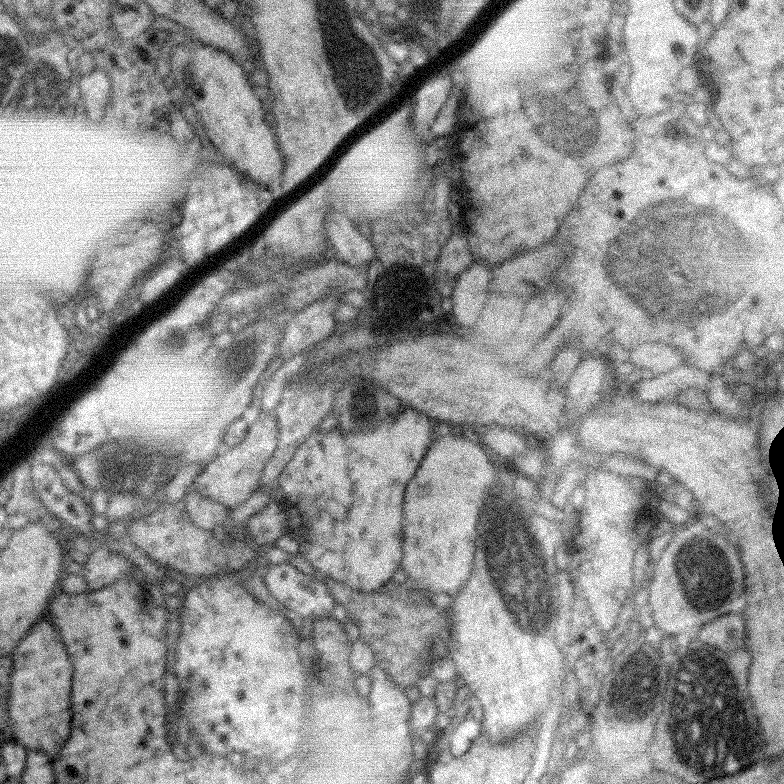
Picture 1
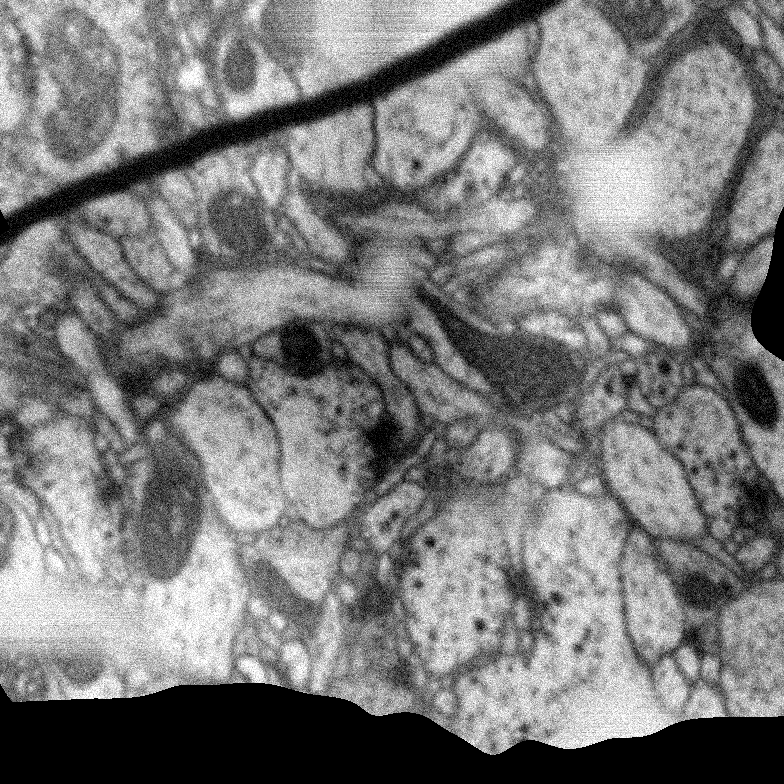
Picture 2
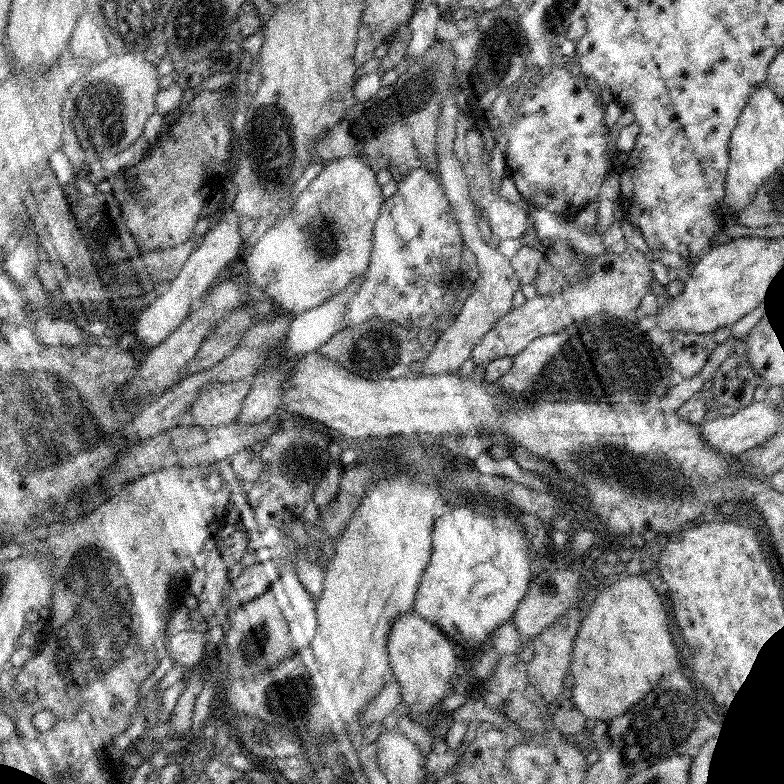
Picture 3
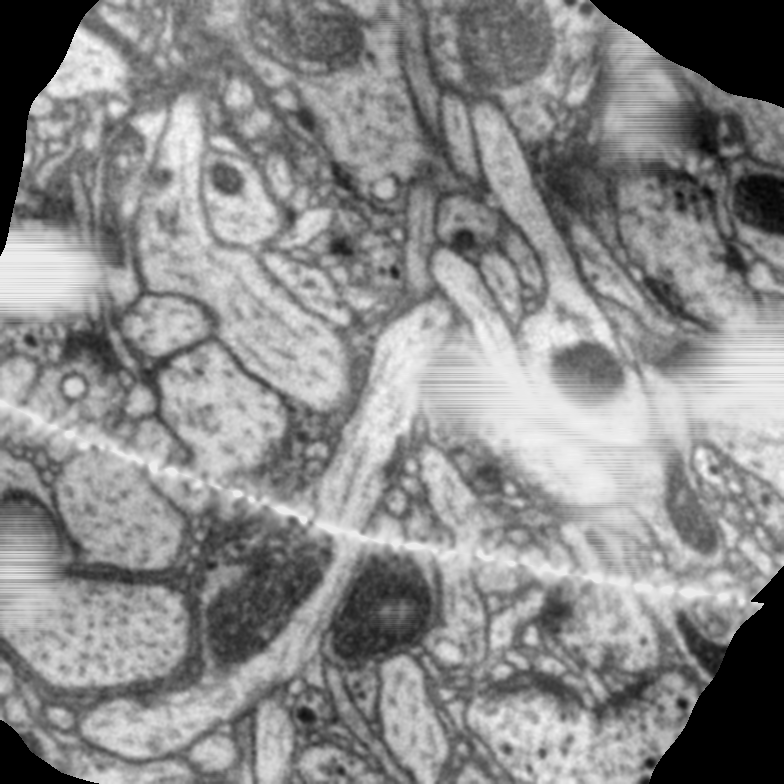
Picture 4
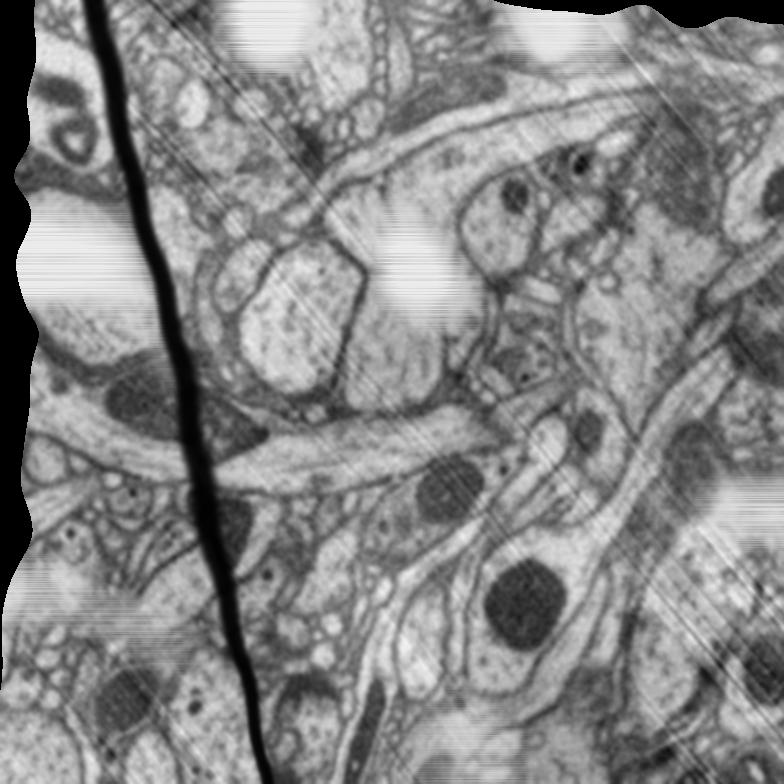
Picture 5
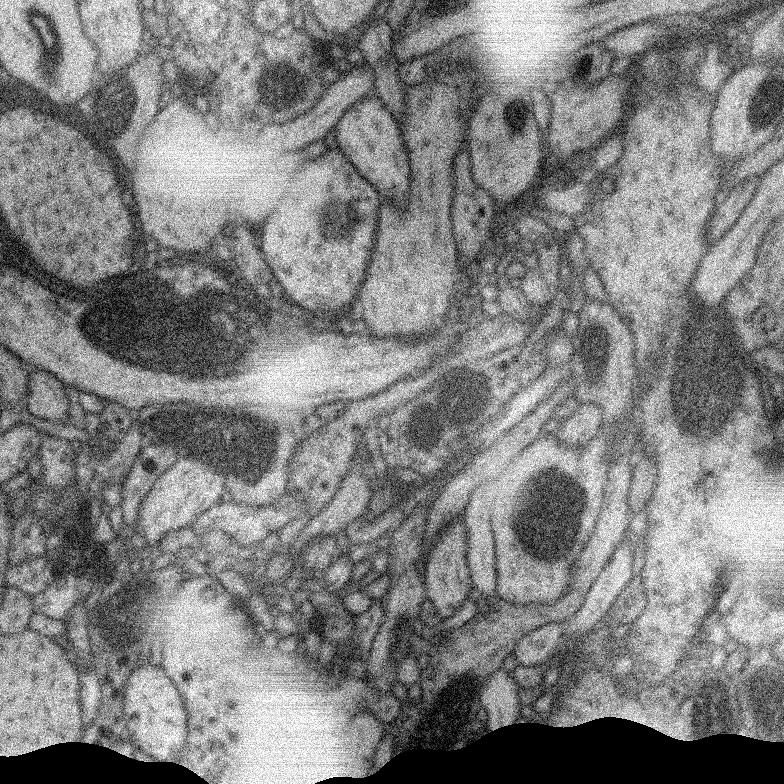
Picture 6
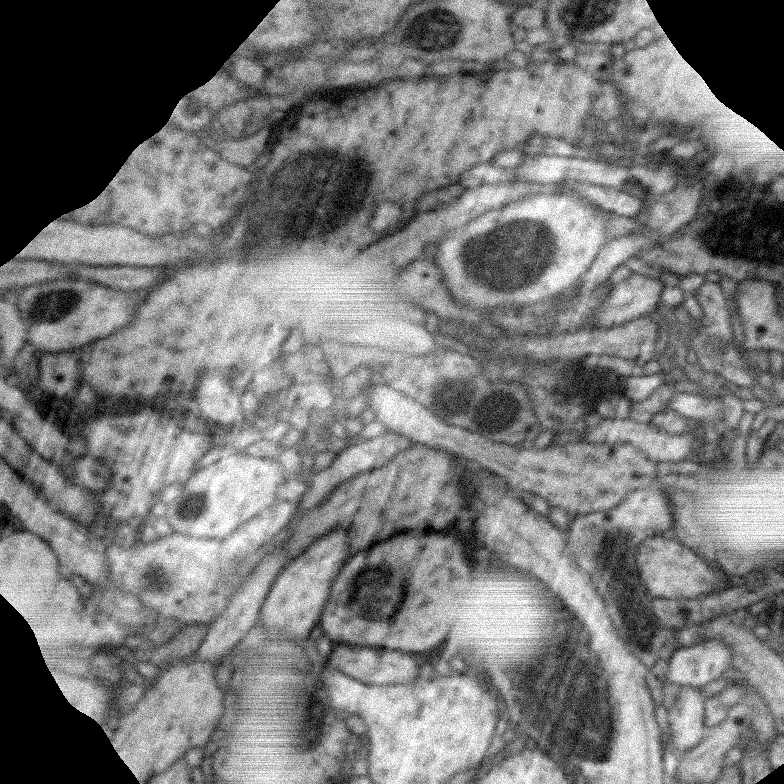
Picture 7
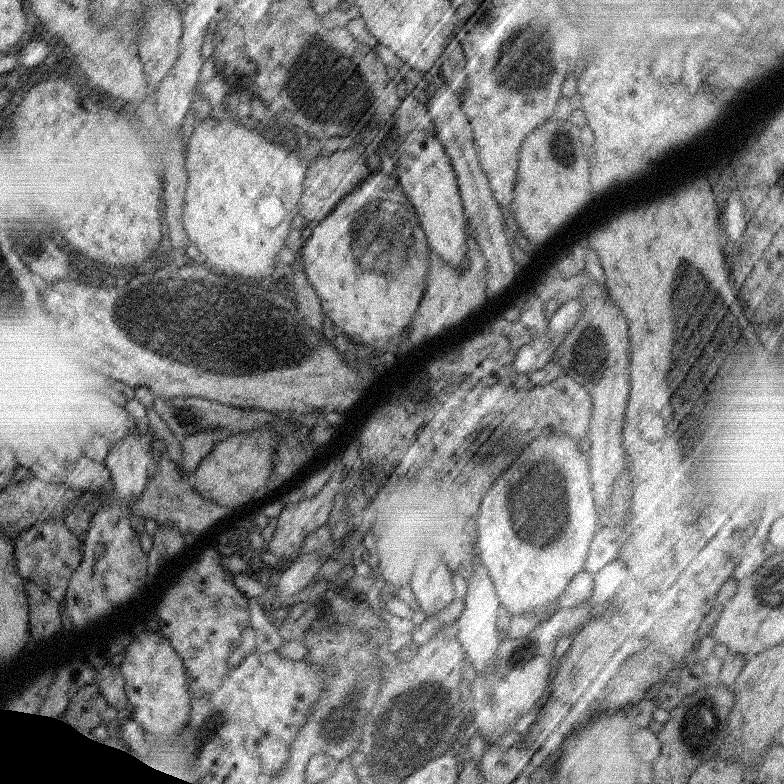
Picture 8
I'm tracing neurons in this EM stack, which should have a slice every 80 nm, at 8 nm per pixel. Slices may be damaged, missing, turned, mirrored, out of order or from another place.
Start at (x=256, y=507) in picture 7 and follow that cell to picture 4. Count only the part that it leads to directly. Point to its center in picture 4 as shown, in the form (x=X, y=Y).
(x=240, y=210)

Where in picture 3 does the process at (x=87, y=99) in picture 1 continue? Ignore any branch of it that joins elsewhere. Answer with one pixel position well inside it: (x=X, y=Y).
(x=528, y=765)

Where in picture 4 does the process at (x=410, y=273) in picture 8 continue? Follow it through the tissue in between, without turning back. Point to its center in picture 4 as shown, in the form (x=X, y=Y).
(x=231, y=423)

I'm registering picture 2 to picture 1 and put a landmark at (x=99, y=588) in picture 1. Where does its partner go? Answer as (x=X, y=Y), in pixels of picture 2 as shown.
(x=577, y=491)

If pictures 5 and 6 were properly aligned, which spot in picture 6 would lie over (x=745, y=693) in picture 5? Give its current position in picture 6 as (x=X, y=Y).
(x=760, y=594)

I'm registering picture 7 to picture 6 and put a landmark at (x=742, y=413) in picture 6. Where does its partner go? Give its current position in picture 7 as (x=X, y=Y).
(x=311, y=153)

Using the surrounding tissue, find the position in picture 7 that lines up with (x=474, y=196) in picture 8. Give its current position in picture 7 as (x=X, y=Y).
(x=292, y=536)

